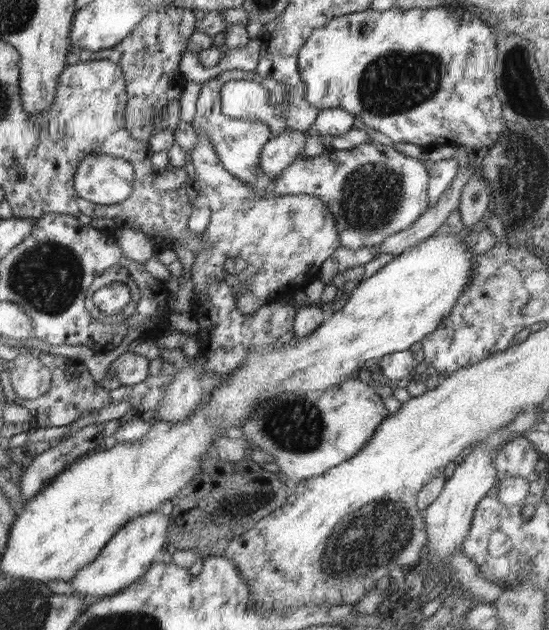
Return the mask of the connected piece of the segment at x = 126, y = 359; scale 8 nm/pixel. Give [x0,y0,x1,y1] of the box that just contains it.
[107,351,150,386]

